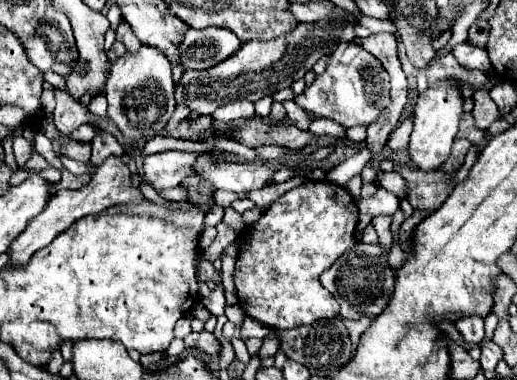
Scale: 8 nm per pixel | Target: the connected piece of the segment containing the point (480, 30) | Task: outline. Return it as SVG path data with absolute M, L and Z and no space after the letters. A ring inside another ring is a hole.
M477 18L477 20L471 24L471 28L469 28L469 40L471 40L473 44L477 44L479 48L483 48L483 46L487 44L487 22L485 22L485 20Z

